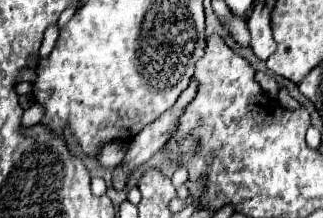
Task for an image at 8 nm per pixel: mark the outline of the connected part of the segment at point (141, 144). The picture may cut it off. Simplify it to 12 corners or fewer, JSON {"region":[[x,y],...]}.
{"region":[[198,81],[154,123],[130,141],[114,169],[114,189],[124,189],[132,169],[148,161],[178,129],[180,113],[196,97]]}

